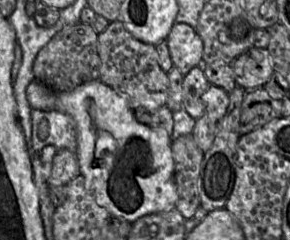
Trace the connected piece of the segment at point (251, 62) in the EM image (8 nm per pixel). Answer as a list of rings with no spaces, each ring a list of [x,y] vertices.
[[[252,47],[231,64],[237,86],[245,90],[263,87],[274,73],[270,54],[266,49]]]

